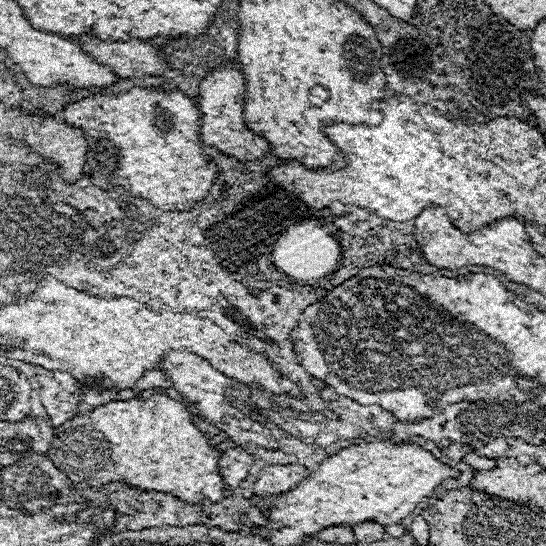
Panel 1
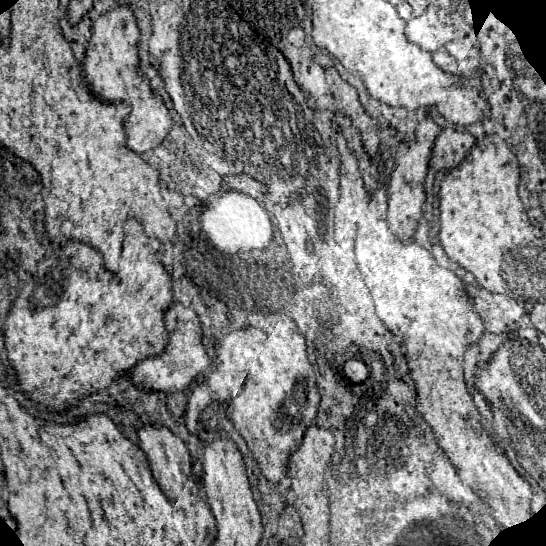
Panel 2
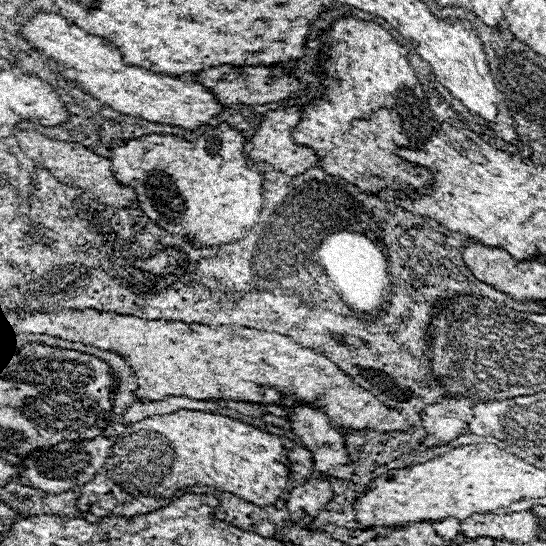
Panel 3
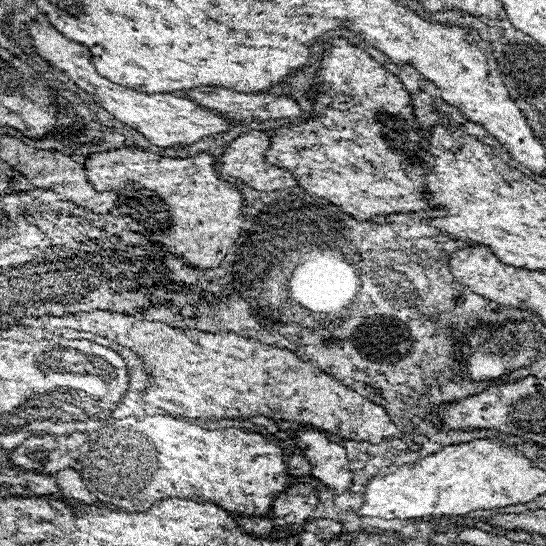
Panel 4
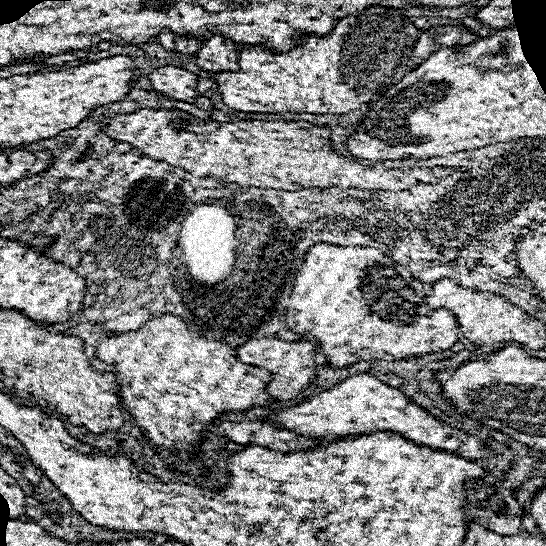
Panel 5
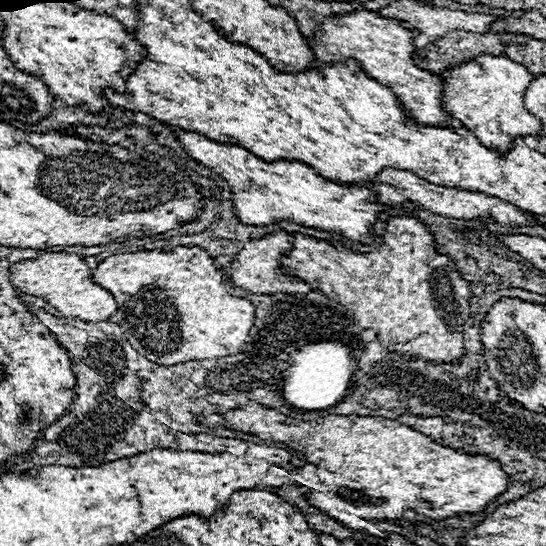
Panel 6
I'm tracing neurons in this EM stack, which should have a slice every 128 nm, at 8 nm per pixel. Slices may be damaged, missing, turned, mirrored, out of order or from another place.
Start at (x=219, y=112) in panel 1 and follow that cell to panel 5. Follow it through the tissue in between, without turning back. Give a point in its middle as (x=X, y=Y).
(x=292, y=362)

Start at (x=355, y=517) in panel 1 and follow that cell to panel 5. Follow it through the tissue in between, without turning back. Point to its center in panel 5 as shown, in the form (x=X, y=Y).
(x=18, y=110)

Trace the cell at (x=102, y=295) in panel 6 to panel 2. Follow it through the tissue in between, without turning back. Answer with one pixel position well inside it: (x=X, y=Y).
(x=310, y=497)

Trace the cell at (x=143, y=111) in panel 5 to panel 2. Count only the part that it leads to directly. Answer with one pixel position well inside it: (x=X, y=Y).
(x=424, y=303)

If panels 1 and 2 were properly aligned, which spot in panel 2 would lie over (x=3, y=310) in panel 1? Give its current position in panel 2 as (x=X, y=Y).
(x=471, y=420)

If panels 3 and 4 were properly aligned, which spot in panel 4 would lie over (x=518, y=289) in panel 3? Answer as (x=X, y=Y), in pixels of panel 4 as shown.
(x=497, y=285)

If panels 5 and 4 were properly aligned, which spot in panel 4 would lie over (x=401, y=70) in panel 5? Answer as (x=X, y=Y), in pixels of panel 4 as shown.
(x=98, y=438)

